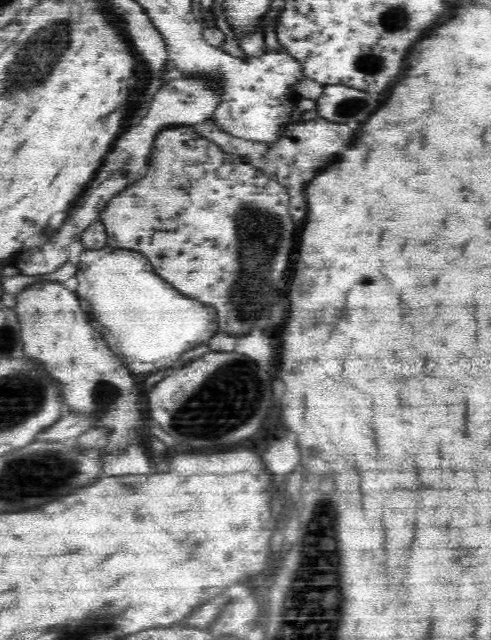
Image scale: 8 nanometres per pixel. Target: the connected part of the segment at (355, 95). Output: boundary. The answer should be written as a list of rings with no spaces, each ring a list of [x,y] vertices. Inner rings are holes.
[[[342,84],[324,85],[322,94],[315,102],[318,116],[350,128],[358,128],[360,122],[364,122],[370,112],[378,108],[378,102],[370,94]]]

